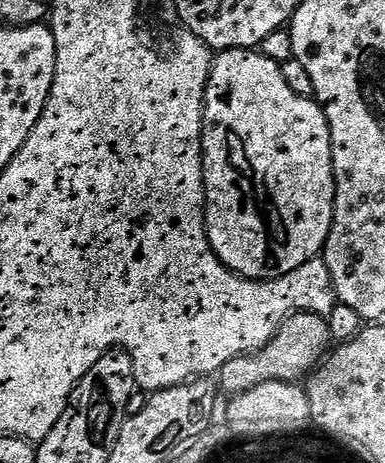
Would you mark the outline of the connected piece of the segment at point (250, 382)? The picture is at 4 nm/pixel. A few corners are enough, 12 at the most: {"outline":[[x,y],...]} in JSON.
{"outline":[[293,313],[264,349],[229,359],[227,395],[302,382],[333,342],[322,313]]}

